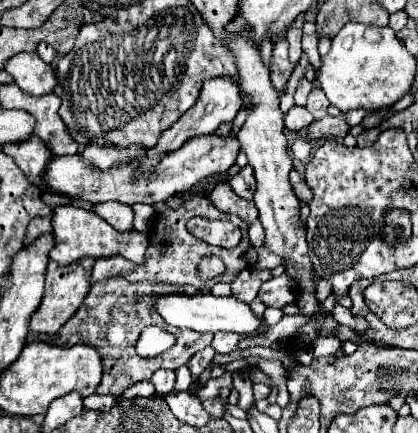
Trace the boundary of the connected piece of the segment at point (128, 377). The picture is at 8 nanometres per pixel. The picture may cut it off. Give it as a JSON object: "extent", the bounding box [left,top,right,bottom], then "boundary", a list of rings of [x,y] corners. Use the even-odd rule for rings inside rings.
{"extent":[59,278,213,396],"boundary":[[[109,278],[103,282],[97,282],[95,286],[91,286],[89,290],[91,294],[87,296],[87,302],[83,302],[79,306],[79,310],[75,312],[75,316],[71,316],[71,320],[59,330],[59,338],[69,342],[73,340],[73,344],[91,344],[99,350],[101,358],[107,362],[107,370],[105,376],[101,380],[101,386],[97,388],[97,394],[113,394],[119,396],[127,386],[131,386],[133,382],[139,380],[149,380],[153,376],[153,372],[165,368],[165,370],[175,370],[177,366],[187,364],[187,360],[207,348],[213,340],[213,334],[199,334],[199,332],[191,332],[187,328],[171,328],[169,332],[177,338],[177,344],[167,350],[165,354],[159,354],[157,358],[141,358],[135,352],[135,342],[139,338],[139,334],[143,332],[145,326],[157,324],[163,326],[163,318],[151,308],[151,304],[147,304],[147,300],[153,300],[155,296],[161,294],[171,294],[171,292],[183,292],[181,286],[173,286],[173,288],[163,288],[157,284],[149,284],[149,282],[127,282],[123,278]],[[103,388],[111,388],[111,392],[101,392]]]}

